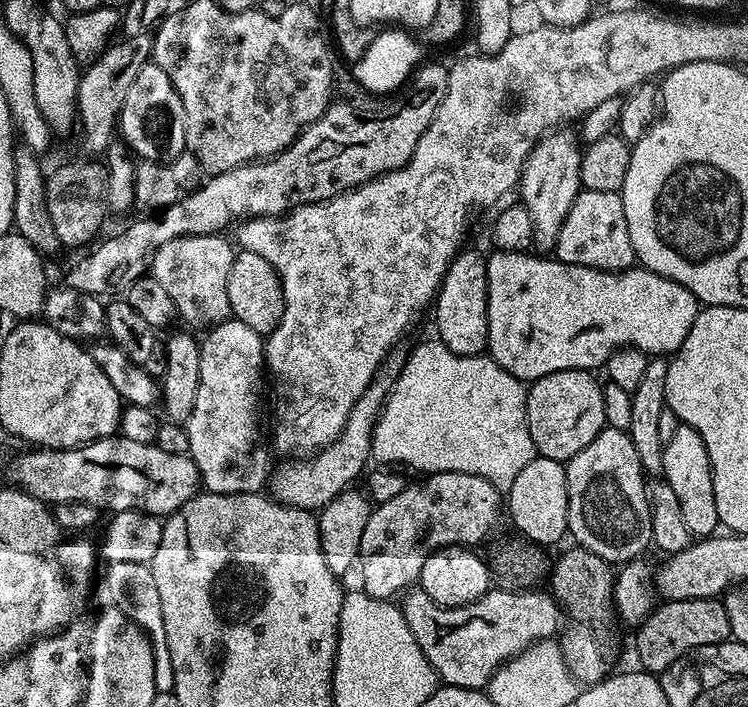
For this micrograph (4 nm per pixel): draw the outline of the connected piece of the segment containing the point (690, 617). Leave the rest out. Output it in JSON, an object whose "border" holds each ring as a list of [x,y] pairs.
{"border":[[[719,599],[711,600],[664,600],[660,605],[653,607],[652,613],[647,616],[644,623],[635,629],[636,652],[640,655],[639,667],[645,672],[663,674],[672,664],[685,659],[689,654],[702,646],[711,644],[723,644],[732,635],[730,630],[730,618],[726,616],[726,610]]]}

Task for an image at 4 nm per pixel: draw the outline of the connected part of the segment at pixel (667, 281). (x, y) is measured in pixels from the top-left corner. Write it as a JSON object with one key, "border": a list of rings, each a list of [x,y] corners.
{"border":[[[499,250],[493,251],[493,253],[488,256],[488,346],[486,352],[494,362],[498,362],[498,366],[502,366],[502,370],[514,374],[519,380],[531,382],[546,374],[554,374],[558,370],[574,370],[575,368],[600,370],[610,358],[610,354],[614,354],[620,348],[637,348],[648,353],[649,357],[664,358],[679,350],[682,342],[686,342],[686,334],[690,334],[690,326],[694,326],[694,318],[698,311],[696,296],[690,294],[690,290],[686,290],[686,286],[678,286],[678,282],[657,272],[651,272],[650,269],[643,266],[633,266],[619,272],[604,272],[601,268],[563,264],[560,260],[545,258],[540,254],[501,252]]]}

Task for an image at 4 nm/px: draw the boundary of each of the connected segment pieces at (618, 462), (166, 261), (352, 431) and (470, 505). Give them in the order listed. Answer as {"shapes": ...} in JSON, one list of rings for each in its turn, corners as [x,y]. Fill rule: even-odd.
{"shapes":[[[[605,426],[578,454],[567,461],[568,532],[575,543],[598,558],[623,566],[652,544],[652,511],[646,469],[627,432]]],[[[220,234],[211,236],[179,236],[166,246],[162,246],[154,254],[150,274],[162,282],[162,287],[170,294],[170,299],[174,301],[177,317],[188,324],[197,324],[203,330],[211,329],[220,324],[223,320],[232,316],[230,306],[230,294],[228,293],[228,279],[230,278],[230,266],[234,262],[236,252],[231,239],[223,240],[225,237]]],[[[397,346],[388,353],[388,357],[380,365],[376,377],[372,379],[362,398],[354,402],[346,426],[340,431],[340,436],[334,443],[328,444],[307,458],[289,459],[277,472],[275,469],[271,473],[271,499],[295,508],[319,510],[325,508],[334,498],[338,498],[338,494],[355,485],[352,483],[359,478],[360,471],[362,476],[365,469],[369,467],[367,464],[370,464],[372,455],[372,431],[376,425],[376,419],[380,417],[380,411],[384,408],[384,399],[392,391],[394,382],[400,377],[400,371],[408,357],[408,352],[402,349],[403,347]]],[[[434,472],[420,478],[420,481],[409,483],[402,494],[394,494],[390,502],[382,502],[373,507],[362,534],[358,573],[363,591],[379,600],[391,601],[405,590],[411,589],[420,579],[420,571],[430,553],[439,548],[453,546],[480,546],[484,539],[496,528],[502,516],[502,492],[495,488],[486,478],[461,472]]]]}

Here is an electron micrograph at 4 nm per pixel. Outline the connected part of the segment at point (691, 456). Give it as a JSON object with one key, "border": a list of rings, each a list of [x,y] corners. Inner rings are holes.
{"border":[[[679,424],[674,435],[664,441],[662,453],[662,476],[674,489],[682,510],[682,518],[686,521],[686,530],[694,538],[713,535],[721,527],[718,518],[718,506],[714,503],[714,482],[712,467],[706,450],[706,442],[702,442],[702,434],[688,424]]]}

